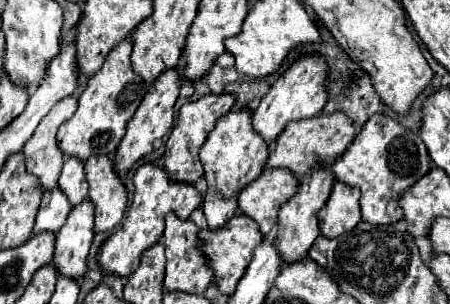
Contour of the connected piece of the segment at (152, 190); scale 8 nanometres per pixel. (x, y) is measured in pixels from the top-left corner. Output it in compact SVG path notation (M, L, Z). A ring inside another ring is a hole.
M153 162L141 164L137 168L137 172L133 176L133 184L135 184L133 200L121 222L121 228L115 230L109 240L105 240L105 244L101 246L101 252L99 252L99 262L101 262L103 270L119 274L123 278L139 266L141 254L147 248L151 248L155 242L159 242L159 238L163 236L163 230L165 230L167 212L173 210L179 218L189 218L189 214L201 204L201 192L193 184L171 180L167 170Z

